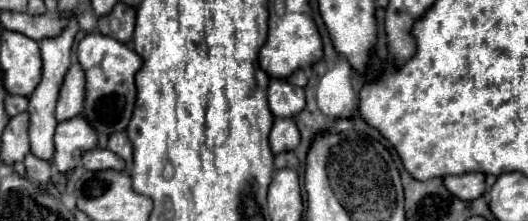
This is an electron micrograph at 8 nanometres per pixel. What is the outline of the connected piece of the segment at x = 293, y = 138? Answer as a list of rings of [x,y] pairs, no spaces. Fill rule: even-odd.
[[[275,119],[271,135],[269,135],[269,143],[271,143],[273,155],[297,149],[297,145],[299,145],[299,129],[293,123],[293,119]]]

